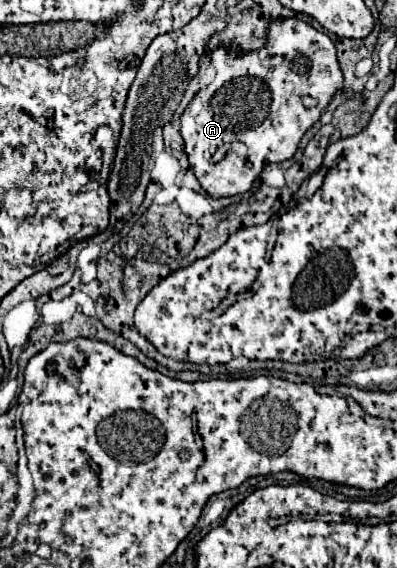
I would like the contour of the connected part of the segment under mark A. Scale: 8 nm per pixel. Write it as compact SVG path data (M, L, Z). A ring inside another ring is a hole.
M291 17L275 19L275 23L267 27L267 43L259 51L235 55L227 51L225 45L219 45L211 53L211 65L217 69L217 75L205 89L197 91L183 111L181 137L201 187L213 199L221 199L249 191L265 165L293 157L305 131L319 121L321 111L329 105L335 91L343 89L343 73L335 55L335 43L329 35ZM303 97L311 97L315 103L305 105Z

